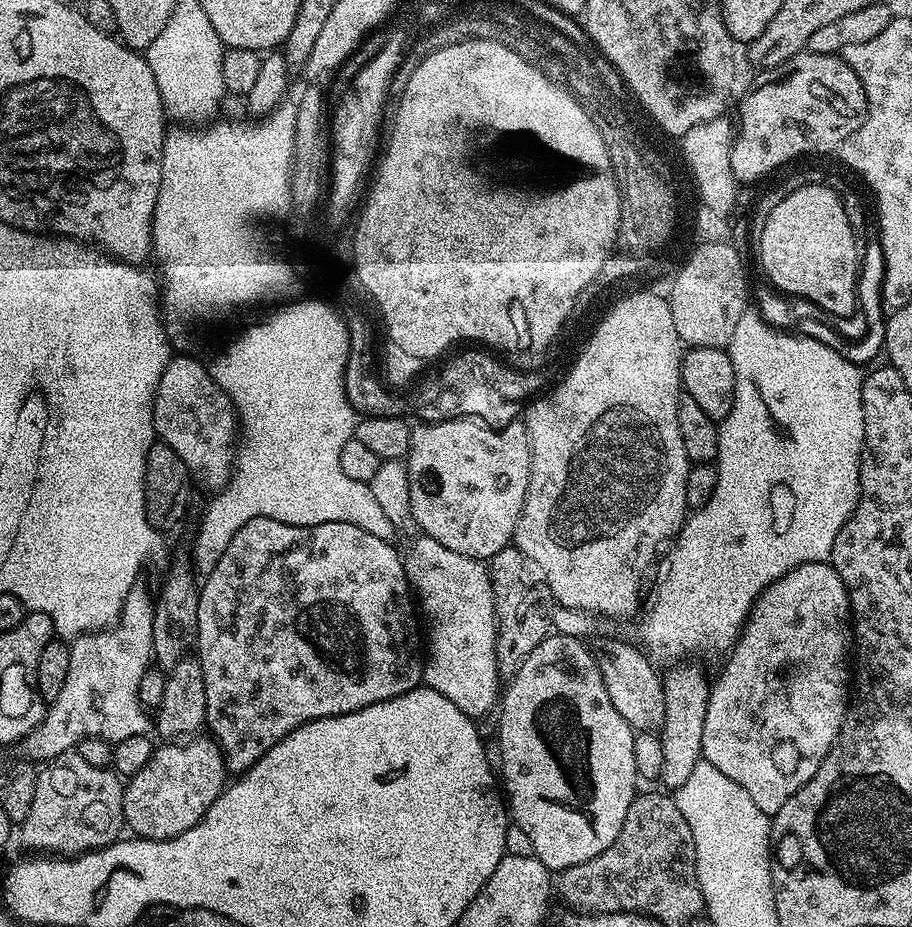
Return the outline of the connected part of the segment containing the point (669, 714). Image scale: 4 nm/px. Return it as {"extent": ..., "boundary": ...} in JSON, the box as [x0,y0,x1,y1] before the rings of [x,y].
{"extent":[658,668,710,790],"boundary":[[[672,668],[668,676],[666,672],[663,682],[666,712],[664,725],[658,730],[664,755],[659,783],[665,784],[665,789],[675,790],[682,786],[682,782],[686,782],[686,778],[690,778],[694,766],[702,758],[702,730],[708,709],[710,680],[696,668]]]}

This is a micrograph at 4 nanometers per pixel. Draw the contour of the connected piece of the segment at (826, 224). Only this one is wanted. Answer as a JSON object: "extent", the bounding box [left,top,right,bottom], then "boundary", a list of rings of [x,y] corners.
{"extent":[758,184,857,315],"boundary":[[[823,184],[804,185],[775,206],[758,239],[763,275],[774,286],[804,292],[813,302],[843,315],[857,295],[857,233],[852,230],[843,199]]]}

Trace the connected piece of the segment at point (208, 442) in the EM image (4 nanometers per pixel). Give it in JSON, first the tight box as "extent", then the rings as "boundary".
{"extent":[152,355,238,490],"boundary":[[[173,355],[168,361],[166,370],[156,387],[156,401],[152,407],[154,414],[154,426],[159,443],[170,446],[182,462],[186,462],[189,473],[194,474],[195,479],[205,484],[212,490],[221,490],[228,485],[228,480],[234,471],[236,463],[236,450],[238,447],[238,417],[236,407],[231,398],[224,393],[214,382],[214,378],[204,367],[203,363],[195,355]]]}

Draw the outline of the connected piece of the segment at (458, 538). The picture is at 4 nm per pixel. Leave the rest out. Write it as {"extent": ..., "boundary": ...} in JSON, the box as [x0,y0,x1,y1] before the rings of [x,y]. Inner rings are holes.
{"extent":[406,418,532,561],"boundary":[[[476,418],[424,423],[428,422],[420,422],[420,425],[412,428],[412,444],[406,457],[415,527],[420,527],[419,531],[423,535],[434,538],[434,542],[442,542],[446,550],[454,550],[454,554],[491,561],[498,550],[513,543],[518,518],[526,502],[532,469],[528,432],[520,422],[510,423],[497,430]]]}

